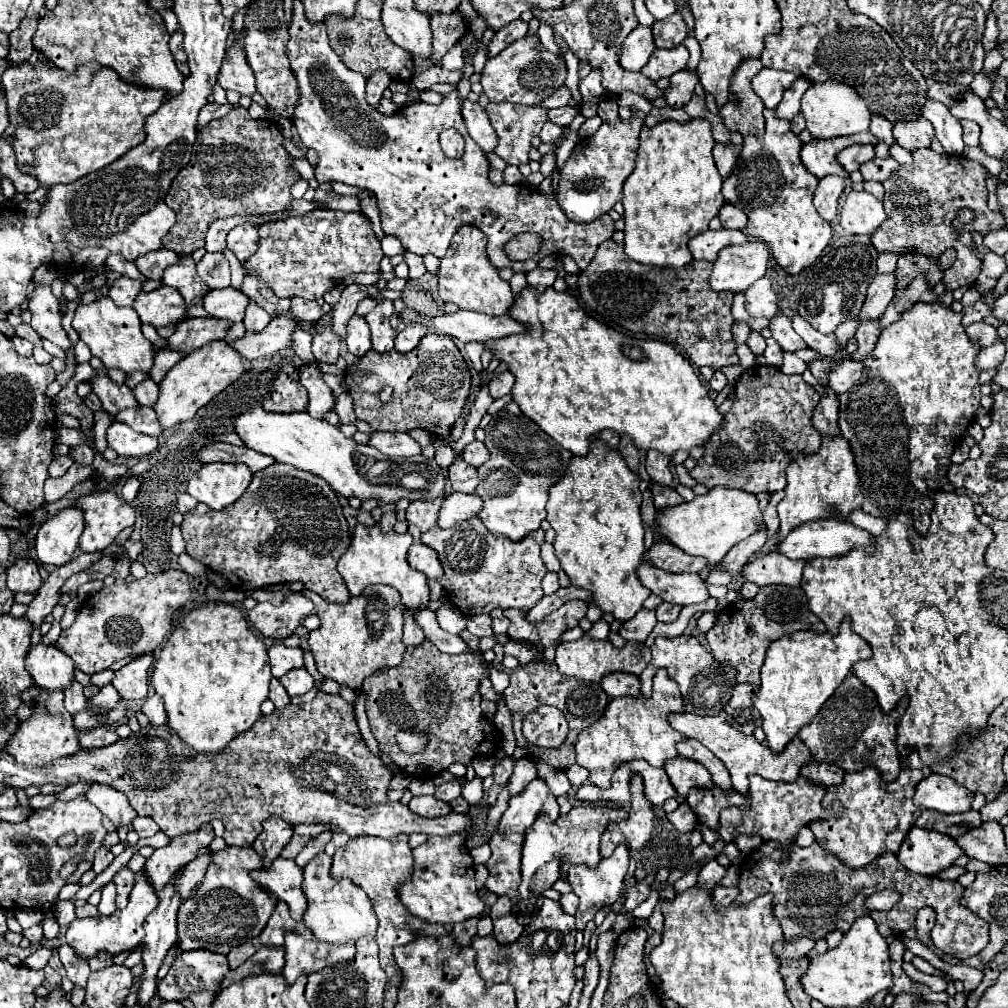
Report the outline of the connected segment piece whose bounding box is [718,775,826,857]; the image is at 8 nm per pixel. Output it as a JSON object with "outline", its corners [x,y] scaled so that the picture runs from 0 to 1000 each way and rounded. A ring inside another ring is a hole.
{"outline":[[[744,769],[744,799],[740,803],[724,801],[718,803],[714,813],[714,828],[724,830],[726,826],[750,826],[758,834],[770,834],[776,838],[778,850],[782,850],[782,838],[786,838],[788,828],[794,820],[802,818],[808,813],[817,813],[815,803],[815,791],[817,791],[815,779],[804,779],[800,771],[792,771],[788,777],[776,777],[776,775],[762,775],[750,769]]]}

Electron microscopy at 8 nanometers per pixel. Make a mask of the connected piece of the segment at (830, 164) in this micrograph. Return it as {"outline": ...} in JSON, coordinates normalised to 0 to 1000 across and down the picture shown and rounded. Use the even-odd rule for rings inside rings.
{"outline":[[[863,130],[843,134],[843,136],[827,136],[827,138],[806,138],[804,142],[796,144],[796,162],[804,172],[808,172],[812,178],[819,174],[833,174],[841,176],[839,170],[833,168],[829,154],[833,148],[839,148],[847,142],[863,142],[861,138],[869,138]]]}

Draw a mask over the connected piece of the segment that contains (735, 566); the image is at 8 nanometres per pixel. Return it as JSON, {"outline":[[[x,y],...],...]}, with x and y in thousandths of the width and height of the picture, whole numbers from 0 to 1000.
{"outline":[[[756,519],[756,525],[752,525],[752,529],[748,529],[748,533],[742,533],[740,537],[734,537],[732,541],[728,541],[720,553],[716,555],[716,563],[720,566],[724,566],[726,572],[734,570],[734,564],[738,559],[742,559],[742,555],[756,545],[756,541],[760,539],[760,519]]]}

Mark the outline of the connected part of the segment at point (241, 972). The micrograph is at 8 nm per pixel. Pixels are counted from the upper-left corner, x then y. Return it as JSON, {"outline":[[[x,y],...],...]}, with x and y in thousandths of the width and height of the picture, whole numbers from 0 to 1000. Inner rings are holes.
{"outline":[[[256,941],[256,945],[252,945],[252,949],[248,949],[242,957],[224,965],[222,973],[216,977],[216,983],[224,981],[226,977],[236,975],[248,967],[278,965],[280,959],[282,959],[282,941]]]}

